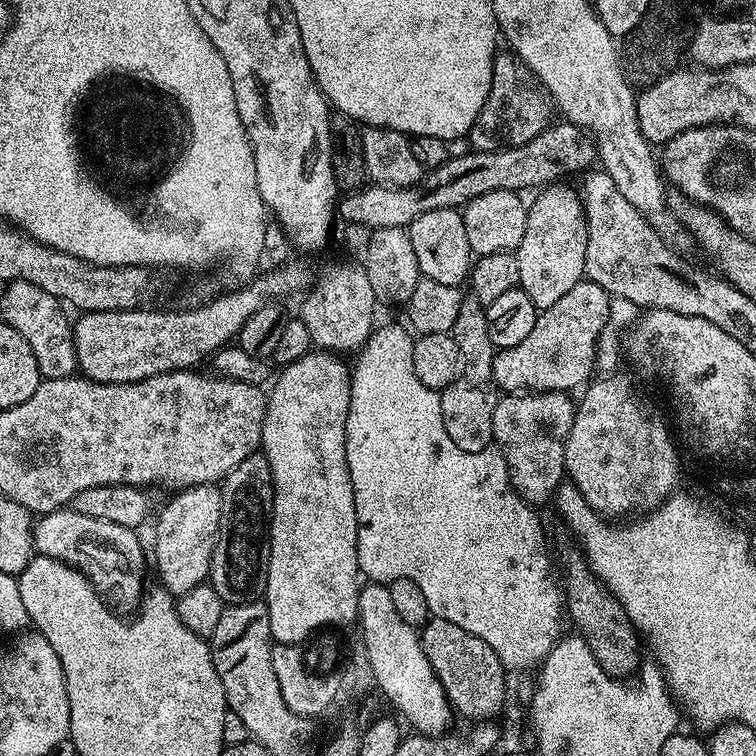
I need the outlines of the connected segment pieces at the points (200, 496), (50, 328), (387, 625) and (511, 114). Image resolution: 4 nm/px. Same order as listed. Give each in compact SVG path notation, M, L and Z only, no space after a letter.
M195 484L175 493L176 496L155 517L156 520L156 570L160 574L159 583L173 597L179 598L199 584L208 580L208 571L212 565L212 555L216 545L216 536L220 533L220 507L222 498L216 484Z
M28 280L11 281L5 288L7 290L2 300L3 321L14 326L26 338L26 342L34 351L41 377L47 380L65 380L73 377L79 367L74 328L62 312L61 301Z
M368 582L361 587L358 598L359 628L359 639L370 660L378 691L416 727L413 729L419 735L439 736L449 731L451 724L448 723L454 717L454 709L448 703L448 695L442 682L438 682L435 670L430 662L426 662L426 654L422 654L419 631L402 622L398 610L394 610L388 585Z
M500 54L493 59L492 85L488 87L488 97L470 133L473 149L495 149L499 136L504 142L533 140L553 123L554 105L548 93L515 55L507 55Z

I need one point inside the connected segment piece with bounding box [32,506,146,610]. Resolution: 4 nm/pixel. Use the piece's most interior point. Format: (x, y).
(111, 556)

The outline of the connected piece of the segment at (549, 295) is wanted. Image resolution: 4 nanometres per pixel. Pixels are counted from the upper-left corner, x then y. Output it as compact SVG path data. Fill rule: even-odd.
M556 182L545 187L537 195L541 196L533 204L530 204L526 218L526 230L522 234L520 247L515 251L520 275L519 287L523 288L530 302L534 302L537 310L554 306L554 302L558 302L558 298L562 298L570 290L574 290L574 286L578 286L578 282L585 279L588 223L584 217L584 204L580 201L579 191L568 192L568 188L564 184L567 183Z

